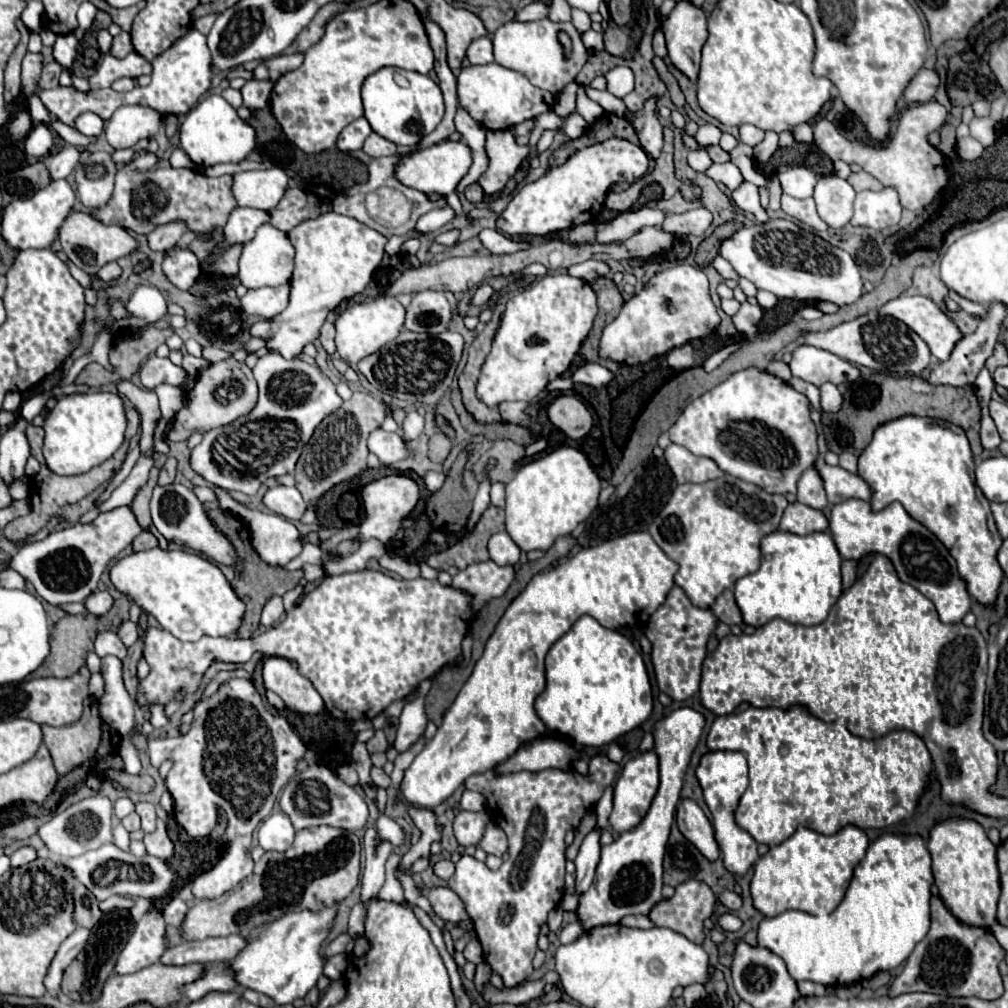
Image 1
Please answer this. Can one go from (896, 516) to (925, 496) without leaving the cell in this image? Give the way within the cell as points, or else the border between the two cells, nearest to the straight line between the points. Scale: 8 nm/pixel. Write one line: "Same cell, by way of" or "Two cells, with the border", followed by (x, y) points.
Two cells, with the border (870, 502), (873, 511), (882, 511), (894, 502), (901, 503), (915, 521), (925, 525), (945, 545), (951, 557), (955, 559), (958, 571)

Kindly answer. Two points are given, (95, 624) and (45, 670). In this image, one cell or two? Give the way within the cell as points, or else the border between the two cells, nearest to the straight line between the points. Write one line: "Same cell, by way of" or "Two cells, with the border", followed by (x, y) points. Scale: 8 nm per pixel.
Same cell, by way of (68, 643)

